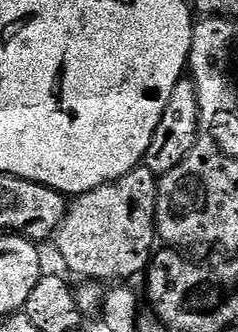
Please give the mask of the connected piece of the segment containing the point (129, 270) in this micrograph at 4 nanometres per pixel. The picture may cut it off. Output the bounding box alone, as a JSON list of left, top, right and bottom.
[53,166,158,282]

